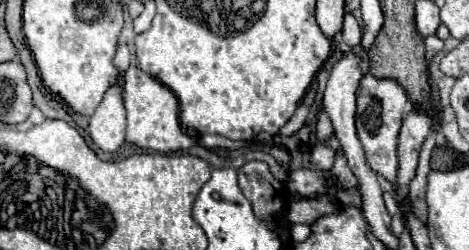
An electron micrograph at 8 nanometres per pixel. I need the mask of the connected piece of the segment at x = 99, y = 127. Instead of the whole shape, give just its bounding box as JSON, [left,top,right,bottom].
[88,85,126,153]

